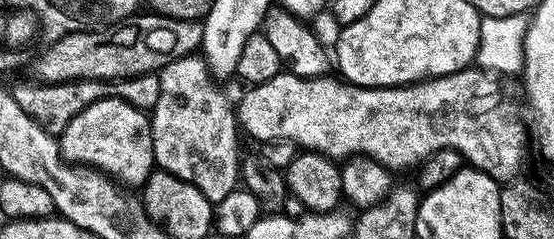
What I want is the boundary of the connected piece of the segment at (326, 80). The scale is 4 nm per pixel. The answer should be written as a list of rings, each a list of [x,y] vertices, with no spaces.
[[[467,69],[405,87],[340,87],[330,77],[301,79],[299,75],[283,73],[272,77],[272,81],[246,89],[242,100],[236,103],[236,118],[239,128],[254,139],[288,139],[299,148],[316,151],[335,161],[366,156],[398,173],[401,167],[421,164],[436,149],[456,149],[469,166],[488,173],[493,179],[510,181],[517,176],[514,174],[522,159],[522,135],[517,121],[510,116],[509,105],[502,100],[500,92],[494,91],[498,87],[494,79],[497,78],[480,69]]]

